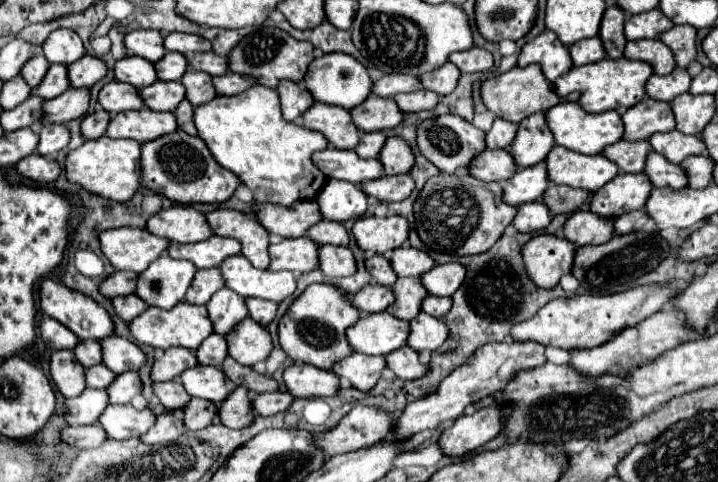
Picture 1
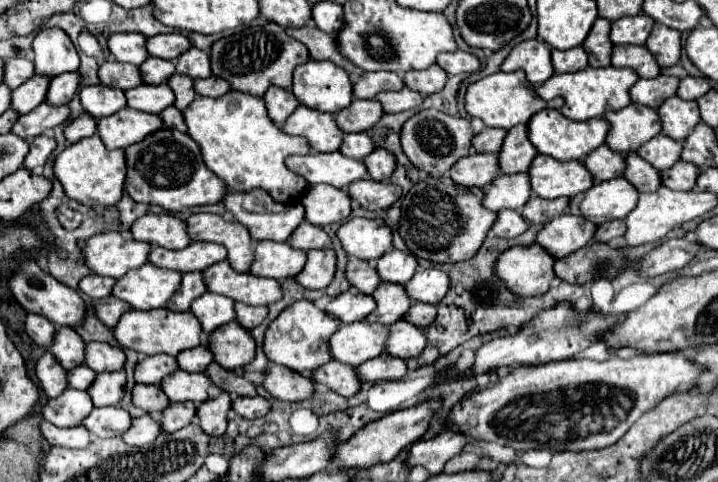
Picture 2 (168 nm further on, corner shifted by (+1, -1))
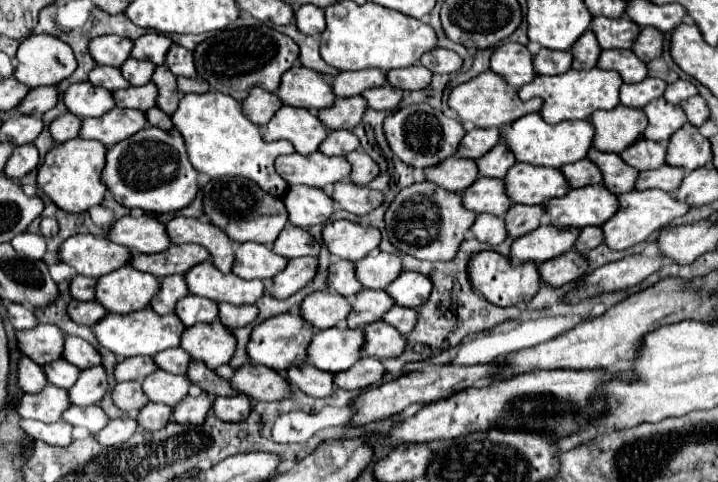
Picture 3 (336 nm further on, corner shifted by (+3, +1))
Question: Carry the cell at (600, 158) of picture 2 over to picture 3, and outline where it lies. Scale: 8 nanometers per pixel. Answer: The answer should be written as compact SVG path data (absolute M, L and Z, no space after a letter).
M584 157L576 163L564 165L562 173L566 175L570 187L584 187L584 185L592 185L592 183L602 181L602 171L588 157Z

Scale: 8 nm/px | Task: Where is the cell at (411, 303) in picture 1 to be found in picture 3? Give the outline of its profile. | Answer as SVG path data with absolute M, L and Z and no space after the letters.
M362 289L352 299L352 313L348 315L348 327L364 327L368 323L380 321L396 303L386 291L376 289Z

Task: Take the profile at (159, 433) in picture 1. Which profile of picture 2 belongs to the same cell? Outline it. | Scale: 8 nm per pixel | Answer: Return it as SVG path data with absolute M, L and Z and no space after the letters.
M144 415L144 417L138 417L138 419L132 421L128 433L124 433L122 439L124 439L126 445L140 447L140 445L154 441L158 435L160 435L160 423L154 421L152 417L148 417L148 415Z

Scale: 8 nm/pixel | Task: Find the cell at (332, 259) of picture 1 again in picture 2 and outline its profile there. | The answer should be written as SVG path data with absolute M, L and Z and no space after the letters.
M332 249L308 251L304 269L294 277L294 281L306 289L324 289L334 277L336 255Z

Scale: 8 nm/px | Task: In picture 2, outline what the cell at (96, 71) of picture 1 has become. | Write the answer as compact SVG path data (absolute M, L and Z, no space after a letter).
M62 73L62 77L54 77L50 81L48 93L46 93L46 103L48 105L66 105L72 95L76 93L76 87L80 83L80 75L78 73Z

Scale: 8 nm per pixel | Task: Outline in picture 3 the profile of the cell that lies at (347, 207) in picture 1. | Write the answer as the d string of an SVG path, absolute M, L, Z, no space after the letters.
M292 185L282 201L288 209L288 221L302 229L326 223L334 213L334 199L318 187Z

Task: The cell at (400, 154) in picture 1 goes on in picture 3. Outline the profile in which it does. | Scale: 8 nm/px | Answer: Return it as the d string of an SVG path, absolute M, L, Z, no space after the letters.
M352 151L352 153L346 155L346 159L352 163L352 175L350 175L350 179L356 185L368 185L372 179L376 179L380 167L364 151Z

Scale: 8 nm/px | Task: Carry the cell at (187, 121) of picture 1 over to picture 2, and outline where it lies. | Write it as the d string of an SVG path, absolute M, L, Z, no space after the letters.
M170 105L170 107L166 107L164 111L162 111L162 121L164 121L164 127L166 129L178 129L178 131L182 131L182 133L186 133L186 123L184 123L184 117L182 117L182 113L174 107L174 105Z

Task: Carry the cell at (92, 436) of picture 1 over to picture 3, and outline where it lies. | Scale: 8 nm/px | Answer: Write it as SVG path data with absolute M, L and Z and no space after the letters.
M22 419L20 425L32 439L44 441L48 445L68 445L68 443L72 443L72 425L66 423L66 421L46 425L46 423L40 423L40 421Z

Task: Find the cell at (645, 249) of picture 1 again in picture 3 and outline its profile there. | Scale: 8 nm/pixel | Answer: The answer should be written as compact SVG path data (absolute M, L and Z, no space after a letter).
M572 249L564 255L558 255L556 259L550 259L548 263L542 263L538 271L546 283L550 283L552 287L560 287L580 281L588 271L588 261L584 255Z

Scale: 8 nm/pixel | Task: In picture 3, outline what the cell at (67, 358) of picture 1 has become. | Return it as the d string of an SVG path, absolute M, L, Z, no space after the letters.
M22 357L18 361L18 385L26 393L40 393L48 385L44 367L34 363L30 357Z

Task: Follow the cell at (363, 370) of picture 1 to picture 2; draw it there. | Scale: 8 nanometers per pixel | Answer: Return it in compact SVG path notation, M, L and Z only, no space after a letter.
M328 361L326 365L314 369L310 373L310 379L314 383L322 383L322 385L330 387L334 393L338 393L342 397L352 397L360 389L360 381L354 373L354 367L342 365L338 361Z

